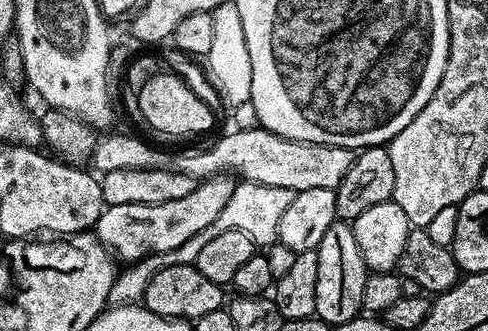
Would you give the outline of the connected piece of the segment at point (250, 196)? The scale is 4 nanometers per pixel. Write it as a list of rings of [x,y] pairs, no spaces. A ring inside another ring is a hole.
[[[246,181],[236,182],[229,201],[225,201],[225,209],[221,209],[221,213],[217,213],[213,225],[205,225],[205,229],[201,229],[201,233],[193,233],[193,237],[189,237],[189,241],[185,241],[185,245],[177,245],[177,249],[169,249],[165,253],[156,255],[146,255],[138,263],[124,266],[115,276],[113,289],[109,289],[108,304],[113,307],[130,307],[138,304],[145,293],[145,285],[149,285],[150,279],[156,273],[161,273],[161,269],[169,269],[169,265],[194,263],[197,253],[201,253],[202,247],[212,237],[217,237],[220,233],[229,233],[229,229],[237,229],[241,233],[245,233],[257,245],[274,244],[279,238],[281,213],[285,213],[285,209],[289,209],[289,201],[293,201],[294,196],[295,192],[289,189],[277,189],[269,185],[257,185]]]

